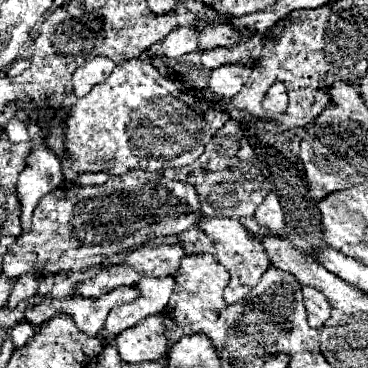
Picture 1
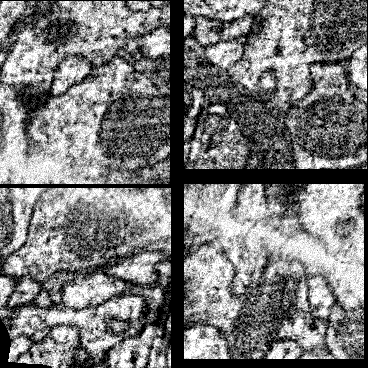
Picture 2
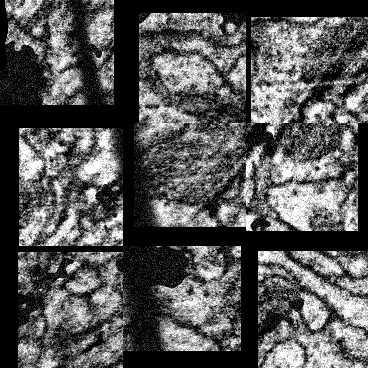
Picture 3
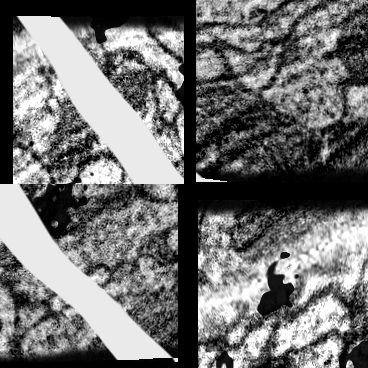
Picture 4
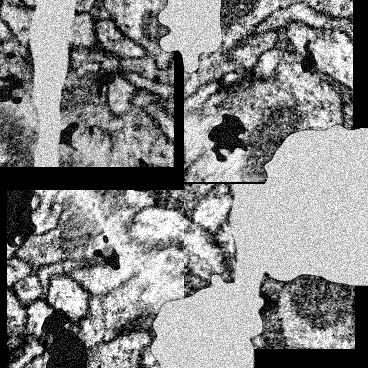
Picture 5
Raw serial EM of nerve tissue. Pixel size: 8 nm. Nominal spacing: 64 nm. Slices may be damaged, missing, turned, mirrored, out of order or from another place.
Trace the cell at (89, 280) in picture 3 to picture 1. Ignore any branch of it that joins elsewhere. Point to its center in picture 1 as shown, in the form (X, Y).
(26, 287)

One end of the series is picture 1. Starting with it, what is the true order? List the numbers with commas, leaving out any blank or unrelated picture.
1, 2, 4, 3, 5

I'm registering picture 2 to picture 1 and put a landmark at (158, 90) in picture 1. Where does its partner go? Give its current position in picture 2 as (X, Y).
(135, 87)

